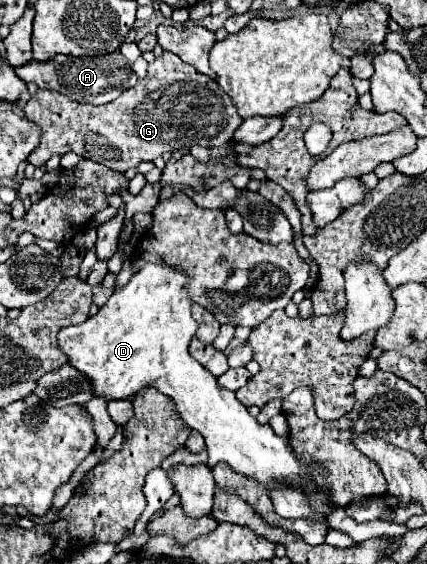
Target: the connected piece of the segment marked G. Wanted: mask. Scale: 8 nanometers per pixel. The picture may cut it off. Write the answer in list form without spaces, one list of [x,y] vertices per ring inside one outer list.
[[[164,51],[162,57],[154,59],[148,65],[148,75],[144,79],[140,79],[132,89],[126,89],[118,99],[106,105],[82,105],[70,101],[58,91],[36,91],[22,111],[28,121],[38,123],[38,127],[42,127],[40,145],[34,149],[34,153],[28,155],[28,163],[42,167],[52,155],[64,155],[68,151],[74,151],[84,159],[102,163],[120,173],[124,173],[128,167],[136,167],[142,161],[154,161],[166,151],[188,151],[192,145],[208,149],[220,147],[232,139],[232,133],[242,123],[230,97],[218,87],[214,79],[198,73],[192,65],[182,63],[178,55],[172,55],[168,51]]]

